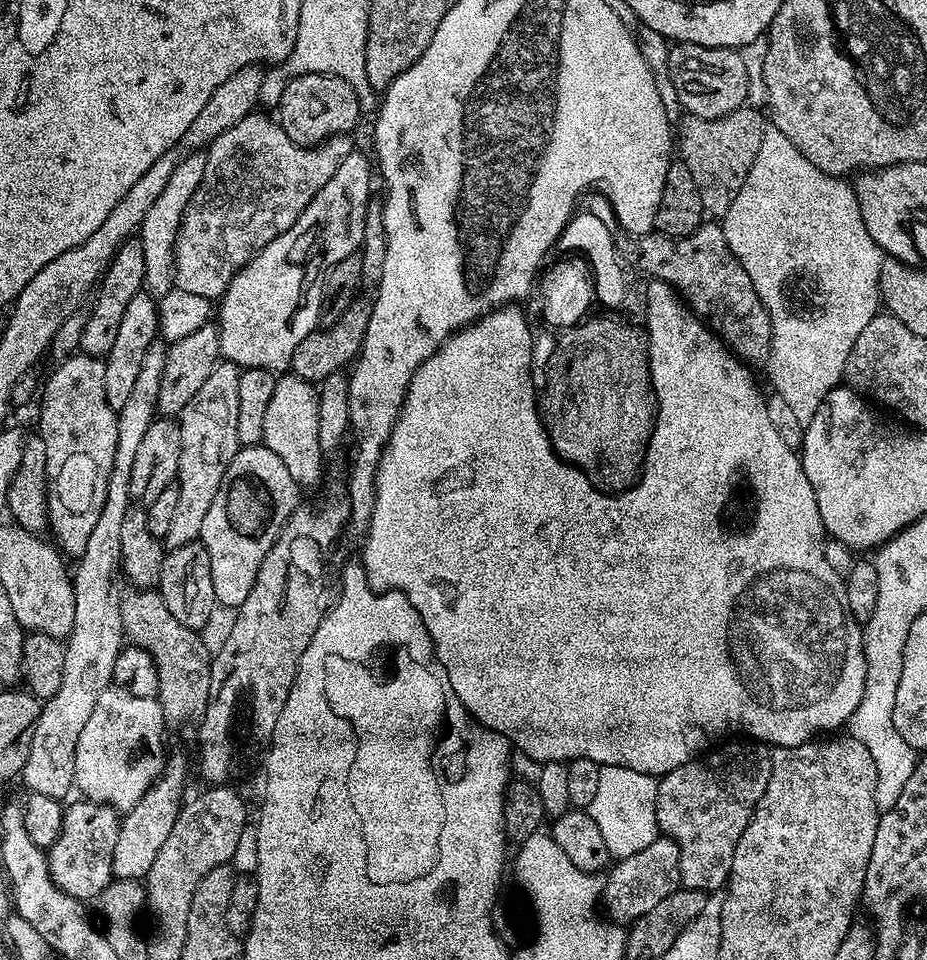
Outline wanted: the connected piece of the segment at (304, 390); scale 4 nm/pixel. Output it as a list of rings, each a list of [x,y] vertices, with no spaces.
[[[284,374],[277,379],[273,397],[266,406],[262,442],[282,459],[290,476],[304,490],[316,485],[319,487],[322,482],[324,453],[318,440],[318,412],[318,392],[313,383],[295,374]]]

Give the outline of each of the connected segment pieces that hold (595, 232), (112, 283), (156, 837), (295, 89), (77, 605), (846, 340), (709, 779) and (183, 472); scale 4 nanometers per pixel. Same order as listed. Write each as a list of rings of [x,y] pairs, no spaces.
[[[590,212],[575,213],[573,217],[564,225],[563,234],[557,240],[557,247],[566,254],[582,255],[592,269],[594,276],[595,297],[597,301],[616,310],[628,310],[640,313],[647,305],[647,297],[628,296],[628,289],[634,287],[638,281],[652,280],[656,272],[648,272],[648,268],[640,268],[636,264],[636,256],[632,256],[632,248],[640,248],[637,238],[629,241],[617,252],[614,236],[606,224],[605,220]]]
[[[129,238],[124,241],[121,248],[112,255],[108,261],[108,268],[100,277],[97,292],[97,301],[87,309],[88,317],[84,320],[84,329],[78,332],[78,348],[83,355],[105,357],[114,346],[118,329],[126,305],[134,299],[145,287],[146,257],[143,254],[142,242],[138,238]]]
[[[182,756],[167,757],[164,771],[152,783],[152,788],[138,798],[138,802],[123,813],[118,832],[118,840],[114,847],[113,877],[118,880],[143,881],[148,875],[150,866],[154,866],[154,858],[158,858],[158,850],[170,838],[170,830],[174,830],[174,822],[178,822],[178,814],[185,803],[184,783],[187,782],[188,766]]]
[[[306,73],[291,78],[288,85],[280,92],[280,129],[295,144],[311,148],[332,136],[343,136],[351,133],[352,127],[362,118],[358,94],[350,82],[326,73]]]
[[[157,342],[146,350],[146,358],[142,358],[142,370],[134,382],[134,390],[130,394],[126,406],[118,409],[118,442],[112,448],[114,466],[110,470],[110,478],[106,486],[106,502],[102,502],[102,514],[98,514],[98,523],[90,533],[86,542],[86,550],[75,561],[76,570],[71,573],[74,592],[74,622],[72,632],[66,637],[64,644],[64,687],[62,701],[64,700],[64,728],[56,724],[47,724],[44,718],[36,721],[34,738],[30,742],[30,754],[26,758],[26,766],[22,773],[22,780],[28,783],[29,793],[46,794],[51,800],[60,800],[68,791],[73,791],[76,783],[74,774],[74,754],[78,750],[78,738],[82,738],[82,726],[90,722],[90,714],[94,714],[94,706],[98,698],[112,684],[114,662],[118,654],[126,647],[126,637],[122,630],[122,565],[120,551],[122,550],[122,521],[126,510],[133,503],[130,494],[130,474],[134,470],[134,458],[138,458],[138,450],[142,446],[142,438],[146,438],[146,430],[151,426],[157,415],[158,386],[162,382],[162,370],[166,362],[166,348],[163,343]]]
[[[769,126],[766,130],[762,138],[762,147],[758,149],[758,158],[754,158],[754,166],[750,166],[750,174],[746,174],[746,182],[742,182],[742,190],[738,190],[738,198],[730,202],[730,210],[726,210],[722,218],[722,227],[734,258],[738,258],[746,274],[750,274],[750,282],[754,282],[754,290],[762,306],[766,306],[770,314],[772,352],[768,356],[766,371],[772,379],[773,386],[776,387],[773,388],[775,395],[781,396],[790,405],[790,410],[798,418],[798,422],[808,425],[814,418],[814,414],[818,414],[818,406],[822,406],[826,394],[830,394],[830,390],[837,388],[843,381],[846,362],[850,358],[850,350],[854,350],[854,342],[858,342],[858,334],[862,334],[862,330],[866,330],[866,326],[870,326],[870,322],[881,311],[880,271],[886,257],[874,242],[874,238],[870,238],[870,233],[866,230],[866,222],[862,222],[862,210],[856,197],[855,187],[843,179],[828,176],[822,170],[818,170],[818,166],[811,164],[801,154],[791,135],[783,127],[781,128]]]
[[[759,742],[740,743],[744,744],[732,744],[721,752],[709,751],[678,766],[678,770],[670,770],[658,780],[657,829],[678,846],[681,885],[705,894],[719,893],[727,885],[734,862],[734,846],[738,846],[738,838],[742,838],[742,830],[746,830],[772,773],[772,753],[769,745]]]
[[[227,362],[217,363],[216,369],[206,378],[206,383],[198,389],[198,394],[186,402],[180,412],[178,423],[182,434],[182,450],[178,458],[178,474],[175,483],[178,485],[178,507],[174,510],[174,519],[170,522],[170,530],[162,537],[169,549],[187,544],[195,544],[200,539],[202,522],[210,510],[210,502],[214,502],[214,494],[218,494],[218,486],[222,486],[222,478],[230,466],[232,459],[240,452],[241,442],[238,438],[238,382],[241,369]]]

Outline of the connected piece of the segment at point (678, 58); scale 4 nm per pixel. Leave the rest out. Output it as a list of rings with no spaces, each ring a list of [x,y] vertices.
[[[673,43],[668,50],[668,73],[680,99],[681,109],[698,118],[722,118],[745,107],[748,76],[735,48],[707,48],[697,44]]]

